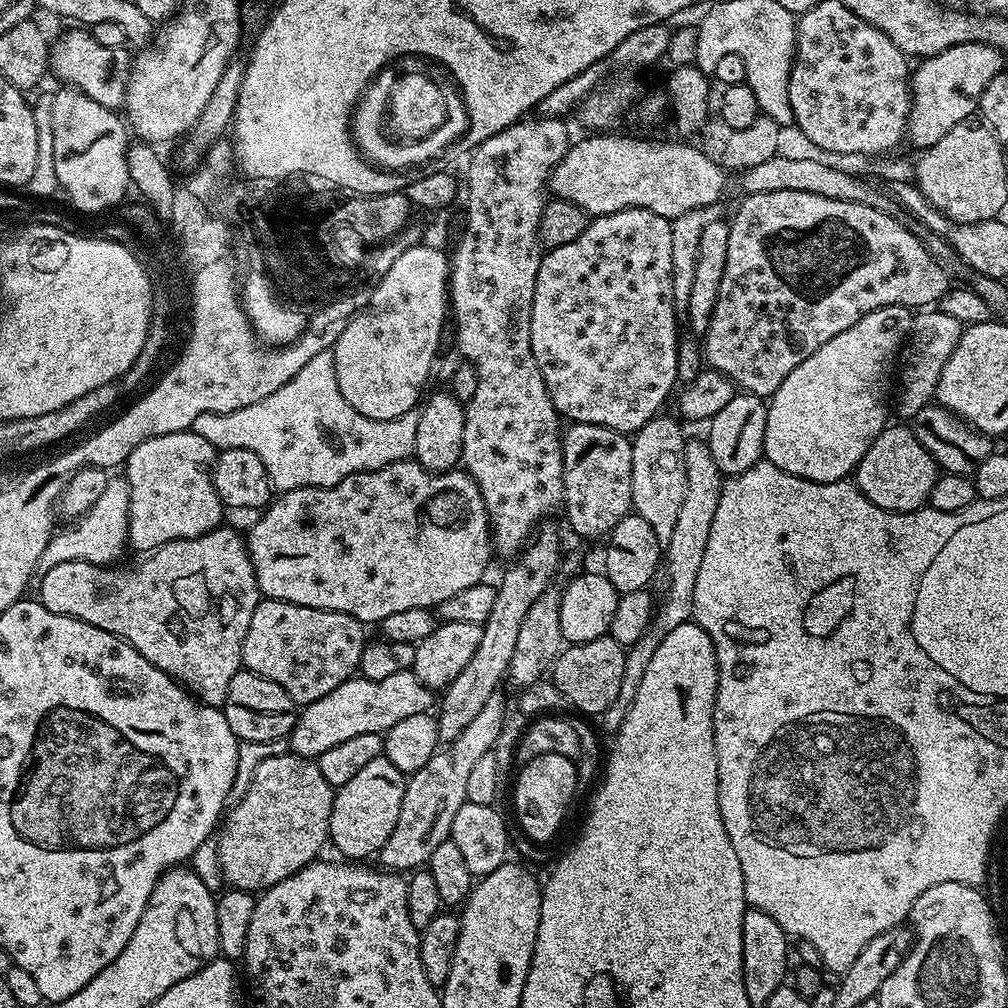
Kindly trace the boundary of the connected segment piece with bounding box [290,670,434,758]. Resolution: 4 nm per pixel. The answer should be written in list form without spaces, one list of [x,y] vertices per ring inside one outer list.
[[[410,670],[381,680],[353,678],[342,682],[342,686],[326,694],[326,698],[318,698],[318,702],[310,702],[299,709],[290,733],[290,748],[295,755],[315,758],[330,750],[330,746],[338,746],[338,742],[346,742],[357,734],[386,733],[390,726],[402,722],[402,718],[427,712],[433,704],[433,689],[418,682]]]

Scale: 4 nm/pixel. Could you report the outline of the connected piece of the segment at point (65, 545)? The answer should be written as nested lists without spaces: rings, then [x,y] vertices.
[[[109,479],[106,490],[98,502],[85,516],[79,517],[69,526],[65,532],[57,531],[52,541],[46,546],[46,550],[40,559],[40,568],[58,566],[58,562],[77,560],[78,562],[90,562],[97,566],[108,566],[120,556],[120,551],[126,548],[128,539],[128,482],[127,479]]]

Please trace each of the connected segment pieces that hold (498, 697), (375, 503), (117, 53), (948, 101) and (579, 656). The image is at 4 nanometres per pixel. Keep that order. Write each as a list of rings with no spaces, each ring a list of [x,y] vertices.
[[[498,690],[490,694],[486,706],[482,706],[482,711],[468,723],[462,734],[458,734],[458,738],[447,741],[430,758],[430,762],[422,766],[422,770],[407,777],[402,794],[402,810],[398,810],[398,826],[394,826],[394,834],[386,838],[378,853],[381,869],[408,874],[427,865],[430,854],[434,854],[434,850],[438,850],[438,846],[442,846],[442,842],[452,835],[454,814],[458,814],[466,800],[466,785],[472,768],[482,754],[497,747],[496,739],[503,728],[504,696],[503,691]]]
[[[412,458],[399,460],[390,466],[382,466],[378,470],[351,472],[349,476],[342,478],[329,488],[295,488],[289,492],[279,493],[259,513],[259,516],[260,521],[246,532],[246,543],[261,597],[290,602],[298,606],[350,614],[365,626],[379,625],[380,621],[385,620],[389,614],[395,614],[401,610],[435,609],[436,605],[446,602],[446,598],[451,598],[453,594],[459,594],[461,590],[467,590],[469,586],[481,583],[480,572],[487,570],[488,559],[494,556],[486,502],[480,491],[476,489],[476,483],[472,481],[472,477],[463,470],[427,472]]]
[[[72,26],[69,32],[64,32],[60,37],[53,39],[48,54],[48,66],[51,75],[57,76],[64,86],[71,86],[94,98],[98,106],[116,110],[124,103],[124,96],[128,93],[128,73],[132,71],[133,57],[128,56],[129,49],[111,48],[101,46],[94,42],[91,31],[80,26]]]
[[[959,44],[921,59],[910,76],[912,109],[908,115],[907,139],[916,150],[934,146],[938,138],[950,134],[954,126],[971,121],[977,115],[982,92],[990,80],[1005,71],[1005,53],[989,44]]]
[[[599,636],[594,638],[594,642],[582,642],[581,644],[568,644],[556,657],[550,668],[550,679],[558,690],[562,690],[565,701],[569,705],[573,704],[580,712],[585,712],[588,716],[599,717],[618,698],[618,690],[622,690],[622,678],[626,670],[627,651],[618,642],[614,642],[612,636]]]

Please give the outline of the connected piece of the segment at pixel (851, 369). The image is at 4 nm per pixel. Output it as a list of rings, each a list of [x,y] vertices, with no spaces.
[[[882,306],[878,310],[858,318],[858,322],[854,322],[854,326],[850,326],[850,330],[842,330],[842,334],[834,334],[834,338],[830,338],[830,342],[826,342],[826,346],[818,346],[818,350],[814,350],[814,354],[810,354],[810,358],[806,358],[806,362],[802,362],[802,366],[798,366],[792,371],[786,377],[786,382],[782,382],[782,386],[778,386],[778,390],[774,390],[774,394],[767,401],[768,413],[766,414],[763,459],[770,461],[774,466],[778,466],[778,470],[786,470],[786,474],[794,474],[798,478],[819,484],[838,482],[851,477],[855,473],[856,467],[862,462],[866,450],[870,450],[874,438],[878,438],[880,431],[889,423],[890,392],[888,396],[888,383],[891,380],[893,383],[898,357],[907,341],[908,331],[912,329],[912,317],[913,313],[902,306]]]

